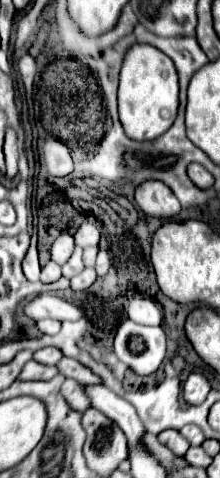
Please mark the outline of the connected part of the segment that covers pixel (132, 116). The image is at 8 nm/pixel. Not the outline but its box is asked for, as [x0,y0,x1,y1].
[118,42,178,142]

